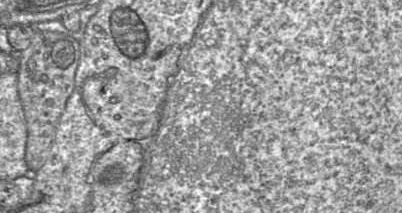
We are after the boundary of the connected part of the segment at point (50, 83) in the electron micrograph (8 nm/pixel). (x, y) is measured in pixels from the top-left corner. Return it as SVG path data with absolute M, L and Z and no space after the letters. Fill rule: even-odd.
M35 31L29 47L18 52L17 86L27 126L25 161L30 174L37 172L48 156L60 117L74 89L79 57L77 40L48 31Z

